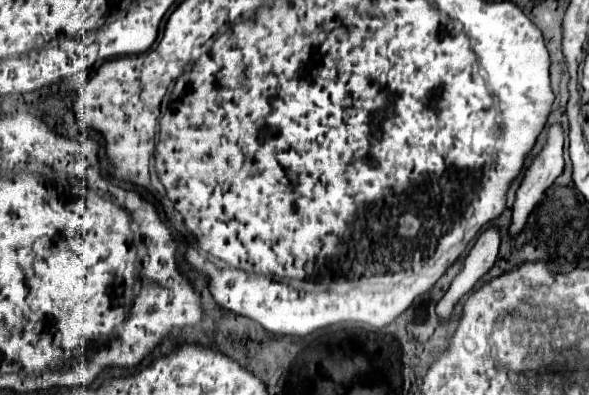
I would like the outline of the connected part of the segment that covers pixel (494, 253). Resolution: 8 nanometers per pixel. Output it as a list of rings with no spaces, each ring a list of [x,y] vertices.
[[[490,225],[478,237],[474,247],[470,249],[470,253],[464,261],[464,269],[456,275],[456,279],[452,281],[444,299],[436,305],[436,313],[440,317],[448,317],[454,311],[460,297],[464,297],[474,287],[474,283],[484,273],[490,271],[490,267],[494,265],[494,261],[498,257],[498,247],[500,247],[500,229],[498,229],[498,225]]]

